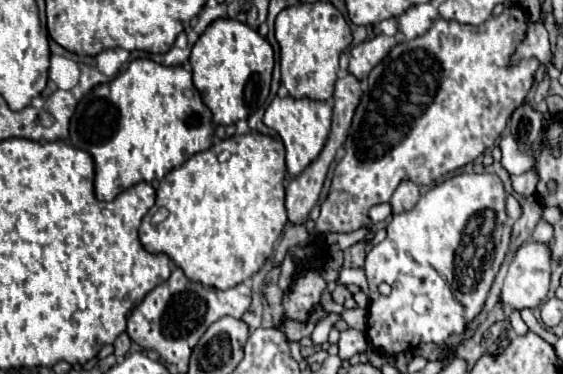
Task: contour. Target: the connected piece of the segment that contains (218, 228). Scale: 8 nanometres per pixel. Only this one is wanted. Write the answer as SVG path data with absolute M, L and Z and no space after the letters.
M262 133L234 135L218 141L210 149L190 157L178 169L172 169L160 181L156 203L144 215L140 225L140 241L150 253L166 253L192 281L216 289L236 287L262 269L288 221L284 207L284 179L286 161L282 141Z

